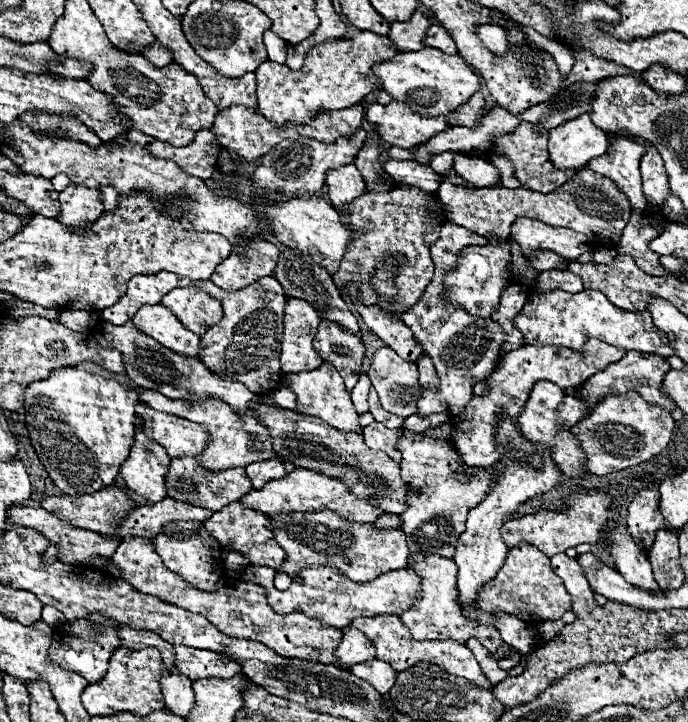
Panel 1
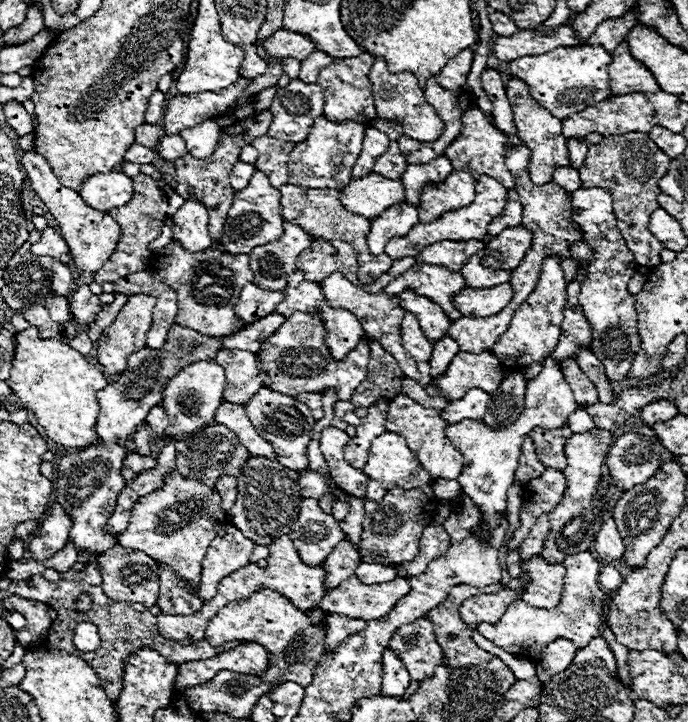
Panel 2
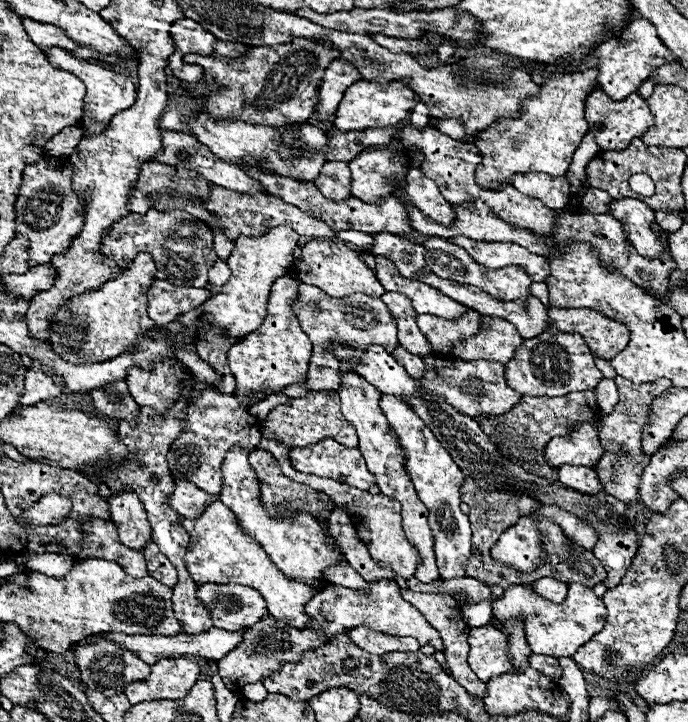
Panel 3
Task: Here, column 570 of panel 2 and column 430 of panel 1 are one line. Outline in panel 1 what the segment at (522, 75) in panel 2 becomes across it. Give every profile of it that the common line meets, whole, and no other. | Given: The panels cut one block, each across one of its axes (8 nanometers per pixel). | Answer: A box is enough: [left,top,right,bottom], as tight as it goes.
[374,46,482,116]

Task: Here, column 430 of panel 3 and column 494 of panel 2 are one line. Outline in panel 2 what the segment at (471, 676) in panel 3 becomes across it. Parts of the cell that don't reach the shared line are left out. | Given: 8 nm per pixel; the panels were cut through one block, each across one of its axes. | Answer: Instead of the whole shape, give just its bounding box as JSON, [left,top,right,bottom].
[460,588,516,624]

